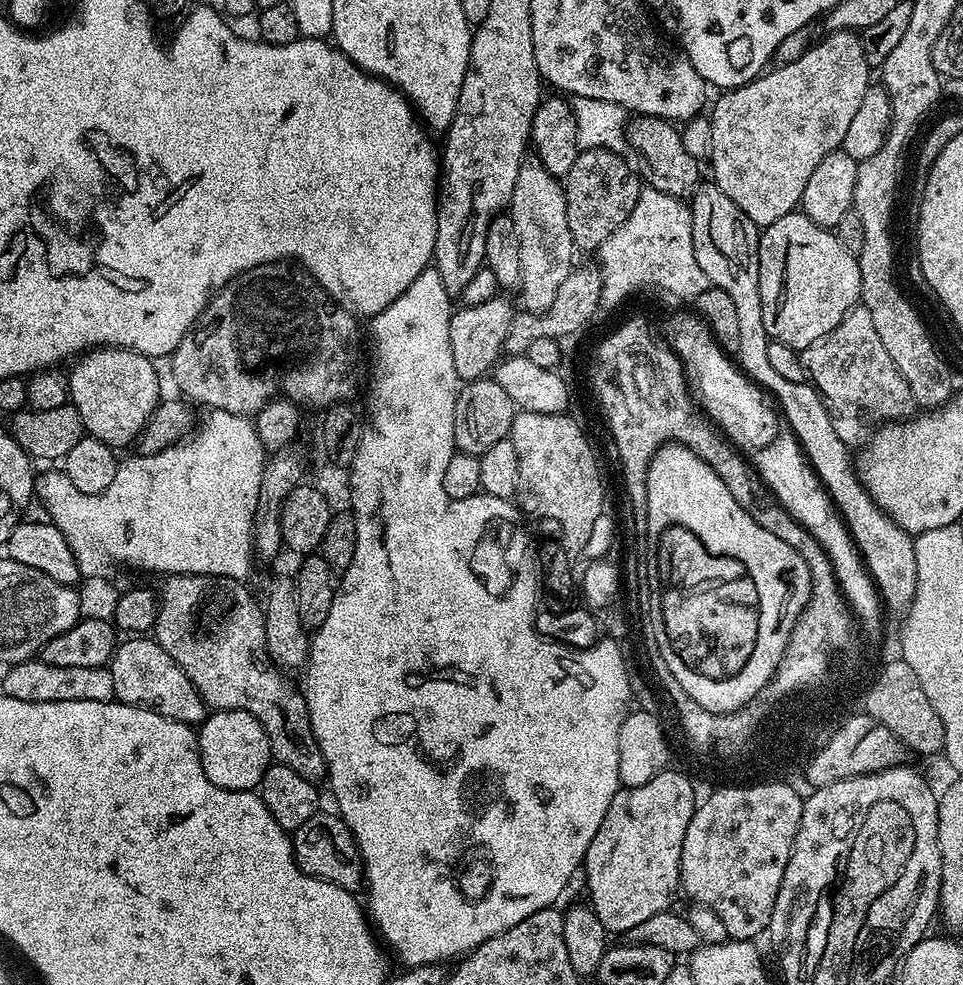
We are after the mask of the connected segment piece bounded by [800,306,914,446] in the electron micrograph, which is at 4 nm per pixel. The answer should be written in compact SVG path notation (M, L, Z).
M863 306L849 310L830 334L803 349L800 361L807 379L823 398L830 422L834 422L834 431L844 444L863 445L877 426L913 415L910 386L906 386L906 378L898 374L898 366L894 366L890 354L886 354L886 346L882 346L878 338L870 310Z

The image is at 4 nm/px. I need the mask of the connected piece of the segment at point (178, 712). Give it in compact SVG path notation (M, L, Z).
M128 638L117 643L112 653L110 667L114 678L114 697L119 703L129 704L135 708L145 708L154 714L162 714L162 718L177 720L189 726L203 724L206 705L194 682L186 678L182 666L162 650L152 638Z

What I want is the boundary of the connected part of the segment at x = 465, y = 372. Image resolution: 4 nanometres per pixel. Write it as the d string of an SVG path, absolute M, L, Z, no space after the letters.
M497 294L490 302L478 306L460 306L453 311L450 326L450 350L454 354L454 370L462 382L487 377L501 359L506 334L512 325L514 309L507 295Z

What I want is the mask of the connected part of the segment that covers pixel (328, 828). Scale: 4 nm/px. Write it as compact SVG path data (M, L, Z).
M318 810L302 826L291 833L292 853L296 865L306 874L316 876L319 880L330 882L342 890L353 894L365 887L364 864L360 861L360 851L346 826L344 819L335 811Z

